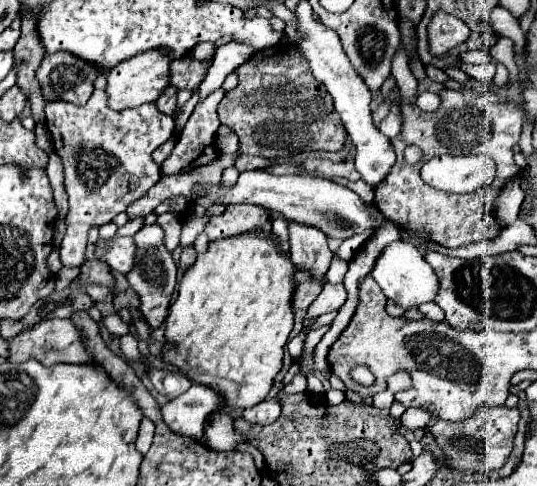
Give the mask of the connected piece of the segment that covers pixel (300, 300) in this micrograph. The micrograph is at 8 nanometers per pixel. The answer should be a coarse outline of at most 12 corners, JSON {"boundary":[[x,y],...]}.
{"boundary":[[324,280],[300,282],[294,292],[294,308],[306,310],[320,290]]}

